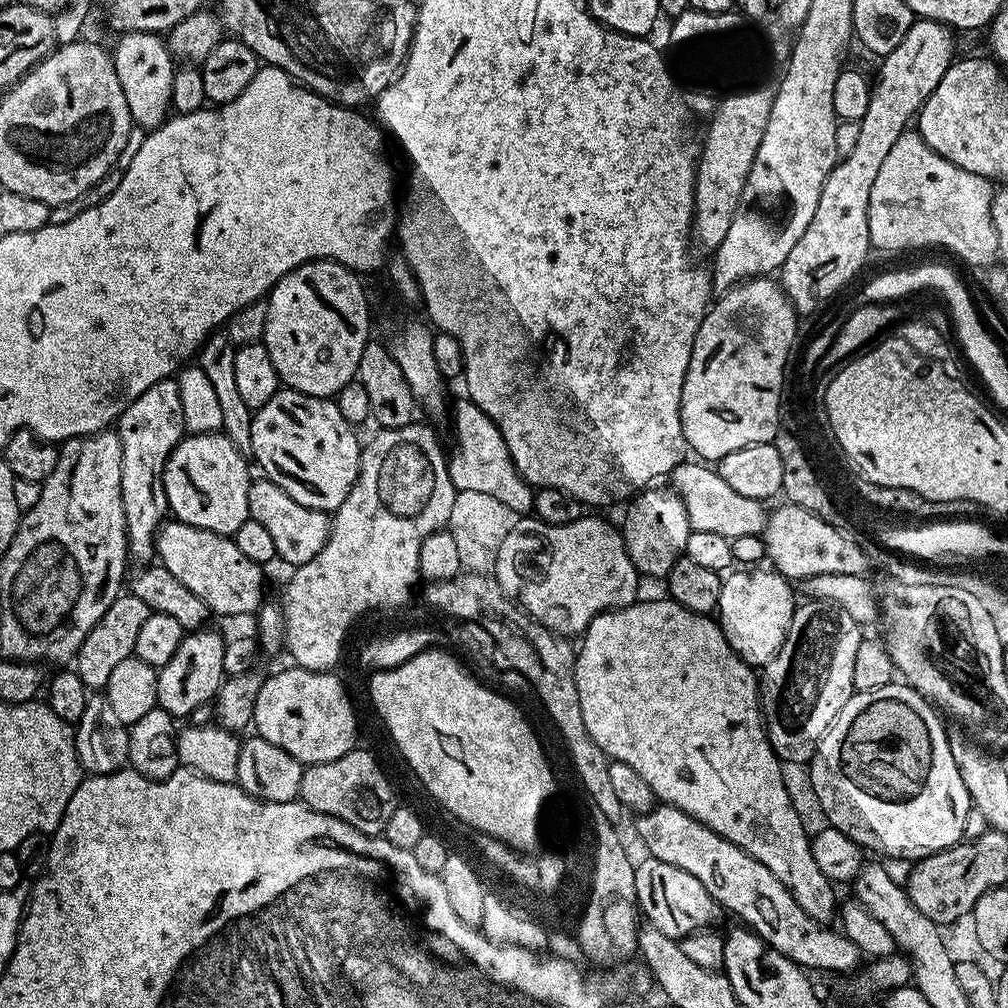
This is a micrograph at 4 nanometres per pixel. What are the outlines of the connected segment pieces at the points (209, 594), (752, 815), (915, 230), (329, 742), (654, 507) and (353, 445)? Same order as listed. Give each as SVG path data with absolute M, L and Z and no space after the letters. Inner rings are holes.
M168 522L156 533L154 552L158 560L160 556L162 567L170 570L170 574L174 574L174 578L178 578L178 582L190 590L190 594L198 594L198 598L206 602L209 613L251 617L259 613L265 603L265 569L242 554L231 536L219 536L189 524Z
M671 598L663 599L641 599L625 608L613 608L610 612L598 614L582 634L582 639L579 641L581 644L578 644L576 653L576 685L578 702L582 706L582 722L586 722L586 730L590 730L590 738L594 738L598 746L602 746L609 761L626 762L626 766L631 766L645 780L646 786L650 786L652 795L657 801L672 804L678 810L695 818L698 823L714 830L722 838L734 842L734 846L746 850L746 854L750 854L758 862L762 862L762 866L766 866L766 870L770 870L770 874L774 874L774 878L778 878L778 882L782 882L782 886L790 890L794 902L798 902L798 906L802 906L802 910L806 910L810 918L827 925L831 921L828 919L831 916L833 919L838 912L838 899L836 900L835 892L837 889L833 881L828 880L826 874L822 874L822 870L818 870L818 862L814 862L812 857L810 832L804 829L804 824L800 821L791 798L788 797L788 788L784 785L784 772L780 769L782 761L773 750L772 743L768 741L768 734L762 723L757 673L752 673L755 671L730 647L728 639L724 637L724 631L711 615L691 612Z
M923 142L915 143L895 144L890 154L886 154L878 170L878 178L874 178L874 186L870 186L868 225L872 248L881 248L884 252L904 252L907 248L928 248L937 244L940 248L949 248L956 256L964 256L966 263L983 269L989 263L987 260L991 256L993 259L1000 251L992 221L993 181L970 170L962 170Z
M289 666L285 672L276 672L265 679L258 690L258 702L252 715L255 735L282 746L301 764L321 764L342 758L357 747L356 712L344 693L344 684L332 672L311 672Z
M660 486L645 488L627 505L627 508L629 507L628 513L624 516L624 524L622 523L624 545L630 554L630 562L634 562L637 572L644 578L648 578L648 576L667 577L669 570L674 566L674 562L678 562L680 557L684 555L686 538L692 532L692 527L686 514L686 506L682 502L680 495L672 491L671 487L656 487Z
M281 390L266 402L266 406L255 409L252 418L252 451L267 479L272 480L294 502L319 512L335 513L346 502L350 490L360 473L362 440L356 437L357 429L342 418L338 406L323 396L307 396L301 392Z

